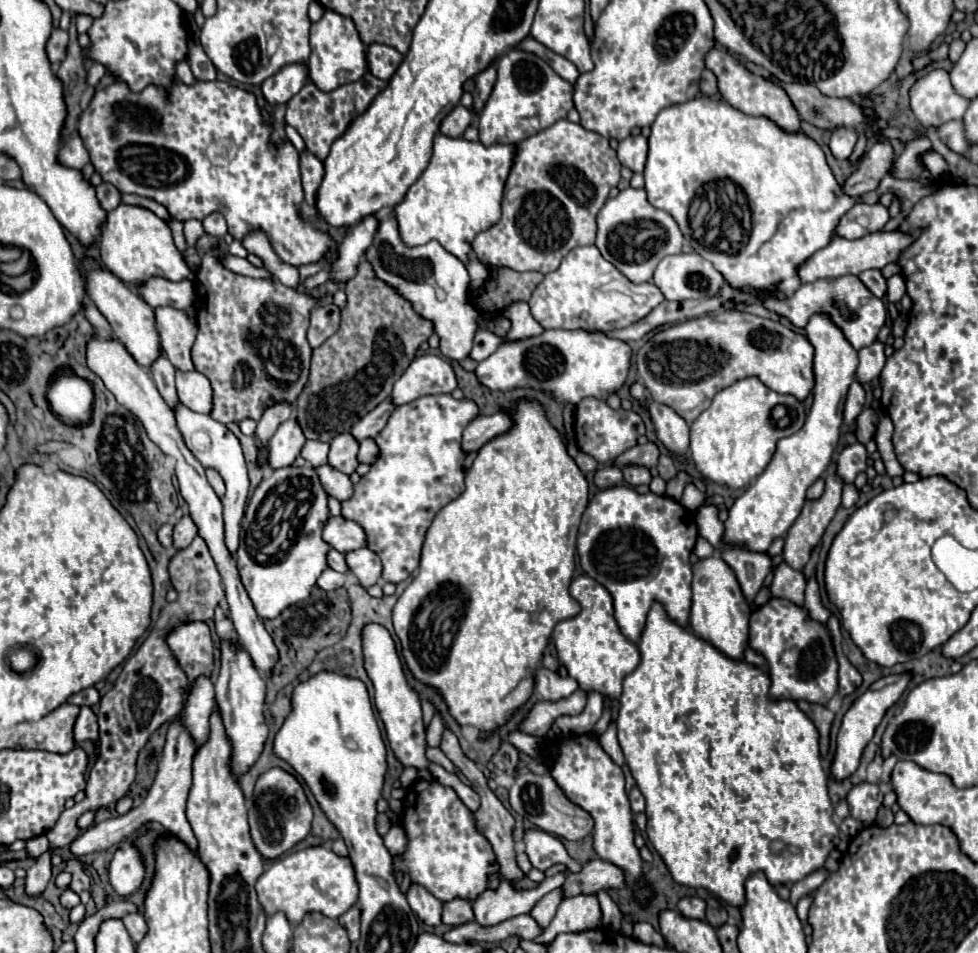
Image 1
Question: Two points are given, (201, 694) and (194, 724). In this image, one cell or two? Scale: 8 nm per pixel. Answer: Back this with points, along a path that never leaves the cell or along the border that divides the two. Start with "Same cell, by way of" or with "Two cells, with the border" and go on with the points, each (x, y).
Same cell, by way of (197, 710)

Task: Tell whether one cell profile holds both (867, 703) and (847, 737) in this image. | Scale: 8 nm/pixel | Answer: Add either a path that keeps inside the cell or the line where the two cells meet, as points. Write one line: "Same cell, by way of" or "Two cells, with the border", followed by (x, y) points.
Same cell, by way of (853, 728)

